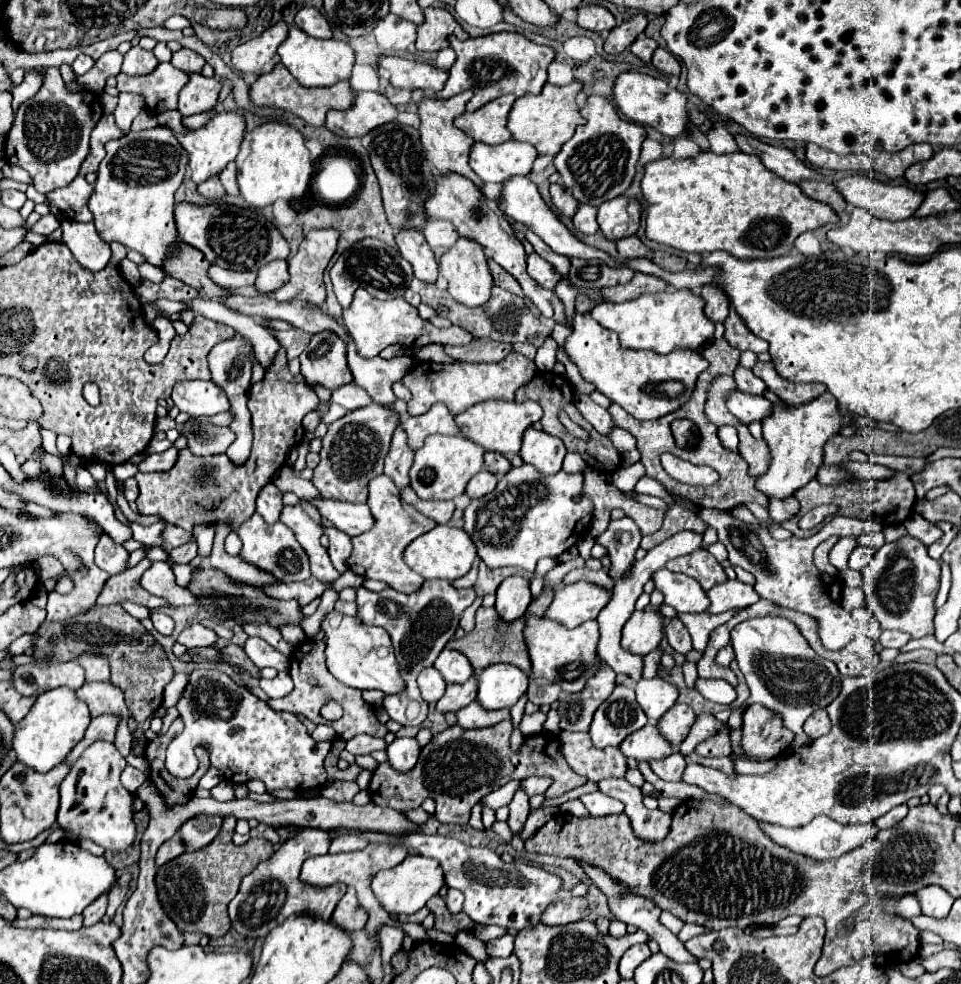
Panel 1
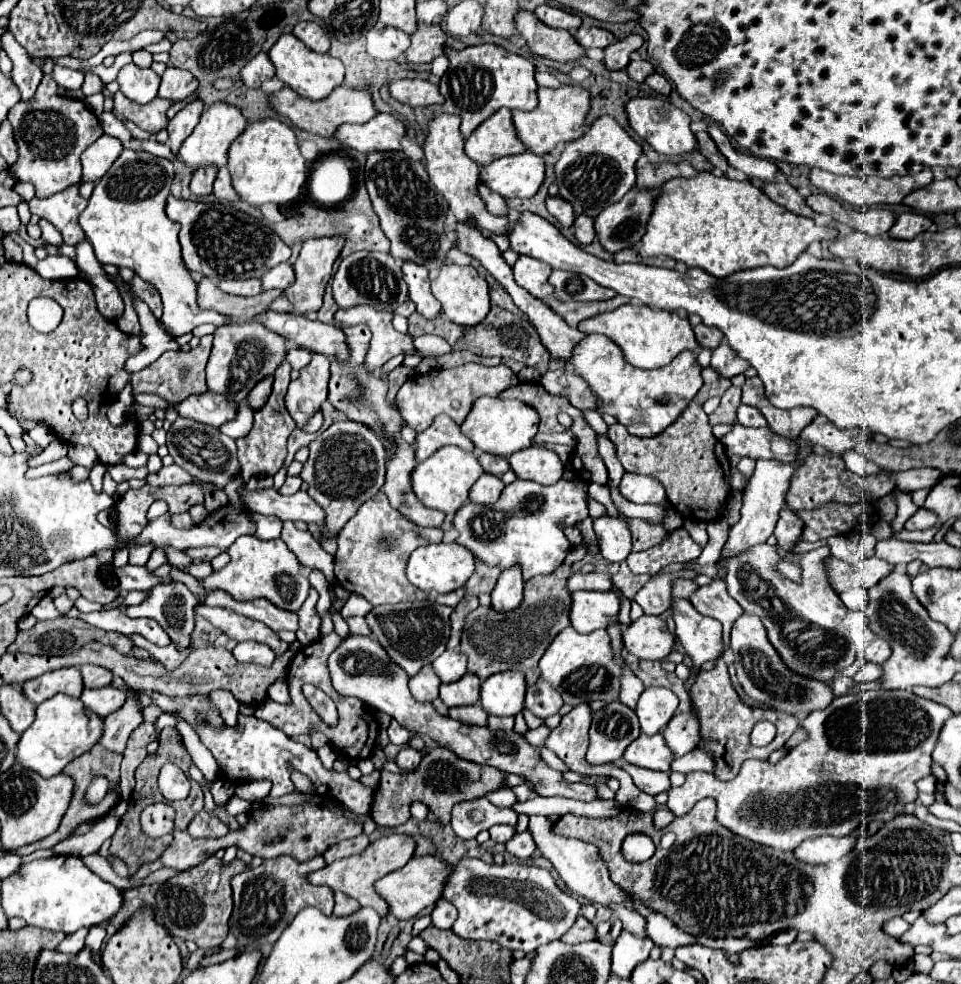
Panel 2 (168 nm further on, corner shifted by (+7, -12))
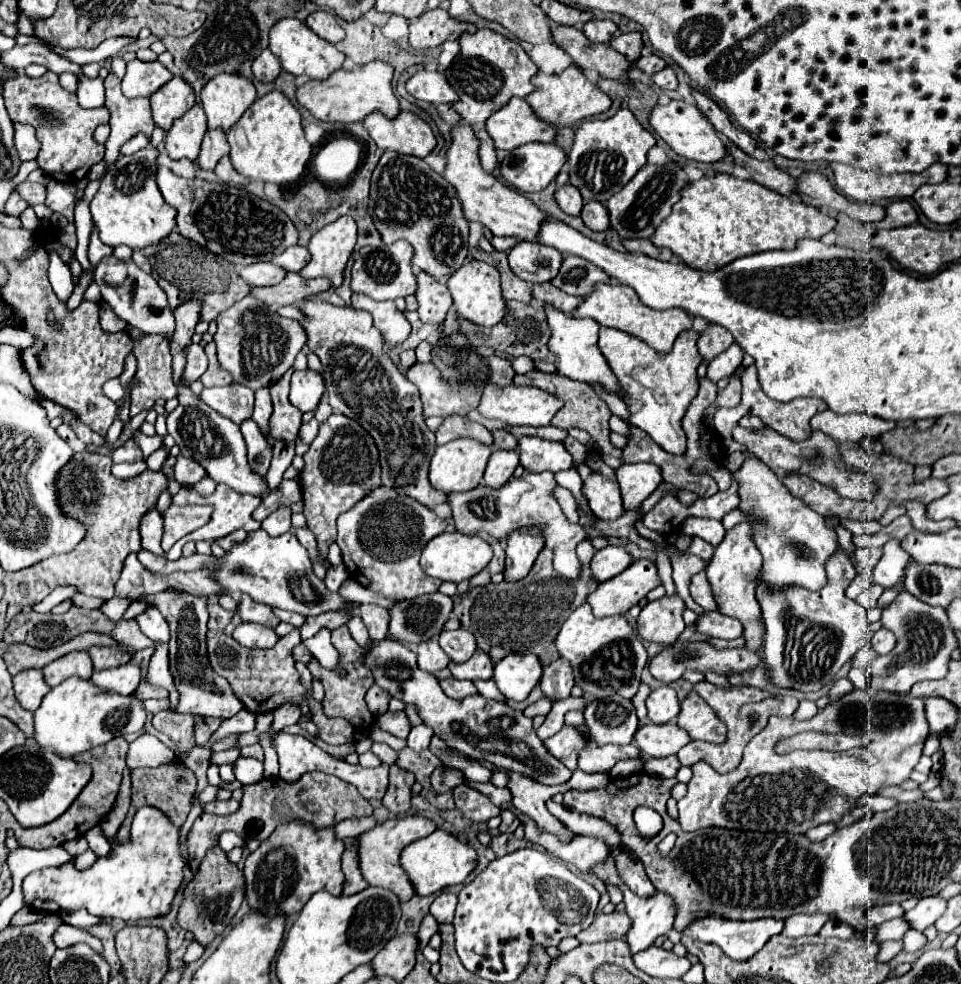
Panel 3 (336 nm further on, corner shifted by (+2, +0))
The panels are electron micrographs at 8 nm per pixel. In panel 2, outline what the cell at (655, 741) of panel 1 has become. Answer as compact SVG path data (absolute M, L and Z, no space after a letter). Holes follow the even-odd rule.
M661 733L651 735L651 737L641 735L641 737L637 737L637 741L633 741L633 745L629 745L629 749L625 749L623 761L637 765L637 767L645 767L645 769L669 771L673 753L665 745L665 739Z

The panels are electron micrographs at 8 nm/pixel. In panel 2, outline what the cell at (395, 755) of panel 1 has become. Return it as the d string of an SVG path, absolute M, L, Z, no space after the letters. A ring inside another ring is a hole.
M403 747L403 749L397 753L395 763L397 763L397 767L403 769L403 771L415 771L417 765L419 765L419 761L421 761L421 757L423 757L423 753L415 751L413 747Z

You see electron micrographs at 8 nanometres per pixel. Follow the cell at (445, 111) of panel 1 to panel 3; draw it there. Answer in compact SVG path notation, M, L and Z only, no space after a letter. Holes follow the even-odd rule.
M460 123L458 127L452 129L452 145L446 153L448 165L444 177L456 187L466 219L482 223L486 229L492 231L492 235L516 237L520 241L536 241L540 233L540 225L548 219L548 215L540 211L526 195L520 195L518 191L506 187L502 181L496 181L492 173L486 173L480 165L478 147L480 141L474 137L470 125Z

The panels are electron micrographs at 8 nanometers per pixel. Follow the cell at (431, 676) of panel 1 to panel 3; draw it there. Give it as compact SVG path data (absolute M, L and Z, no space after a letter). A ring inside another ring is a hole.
M428 639L428 641L418 643L416 645L416 655L418 655L418 667L426 669L428 673L442 671L450 663L448 655L438 645L438 639Z

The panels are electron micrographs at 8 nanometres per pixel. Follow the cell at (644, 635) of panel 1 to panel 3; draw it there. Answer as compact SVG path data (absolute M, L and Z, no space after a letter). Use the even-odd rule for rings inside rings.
M678 593L672 597L664 595L662 599L648 603L642 607L642 613L638 617L638 633L648 641L672 645L686 627L682 619L684 609L686 603Z

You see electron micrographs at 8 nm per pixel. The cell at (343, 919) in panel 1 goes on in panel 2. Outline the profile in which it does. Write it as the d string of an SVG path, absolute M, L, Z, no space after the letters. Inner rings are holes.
M335 893L335 909L333 909L335 917L347 917L351 913L357 913L359 909L361 905L357 905L357 901L353 901L351 897L345 897L343 893Z

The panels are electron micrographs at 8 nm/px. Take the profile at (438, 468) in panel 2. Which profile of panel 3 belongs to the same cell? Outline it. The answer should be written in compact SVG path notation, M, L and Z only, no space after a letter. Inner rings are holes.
M454 439L436 447L430 463L432 487L444 493L460 493L478 487L490 453L490 447L474 439Z

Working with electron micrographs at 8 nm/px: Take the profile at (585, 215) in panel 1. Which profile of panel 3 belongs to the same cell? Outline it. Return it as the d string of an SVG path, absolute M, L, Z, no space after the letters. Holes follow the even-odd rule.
M590 201L584 205L582 209L582 219L586 223L586 227L590 227L592 231L606 231L610 227L610 219L608 219L608 209L604 203L600 201Z

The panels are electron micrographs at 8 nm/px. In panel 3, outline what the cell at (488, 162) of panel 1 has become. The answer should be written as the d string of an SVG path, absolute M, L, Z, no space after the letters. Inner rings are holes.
M528 143L510 153L502 161L502 177L522 193L538 193L546 189L566 163L566 153L556 143Z

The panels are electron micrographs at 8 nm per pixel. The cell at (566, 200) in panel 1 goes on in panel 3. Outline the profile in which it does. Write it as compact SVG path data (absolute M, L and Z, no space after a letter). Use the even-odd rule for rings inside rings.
M564 185L556 191L556 201L560 205L560 209L568 215L580 215L582 207L584 207L584 201L582 201L582 195L580 191L574 187L574 185Z

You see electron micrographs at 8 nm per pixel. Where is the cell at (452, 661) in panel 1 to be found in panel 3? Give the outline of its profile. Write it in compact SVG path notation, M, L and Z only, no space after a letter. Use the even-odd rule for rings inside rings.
M456 629L456 631L442 631L440 633L440 647L448 653L448 657L454 663L464 663L468 661L476 647L476 639L468 629Z

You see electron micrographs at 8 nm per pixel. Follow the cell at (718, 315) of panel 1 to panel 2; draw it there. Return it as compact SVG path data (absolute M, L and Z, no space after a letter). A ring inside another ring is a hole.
M703 323L693 327L693 331L695 331L697 341L701 343L701 347L715 349L721 343L721 339L723 339L723 333L717 327L709 327L709 325L703 325Z

